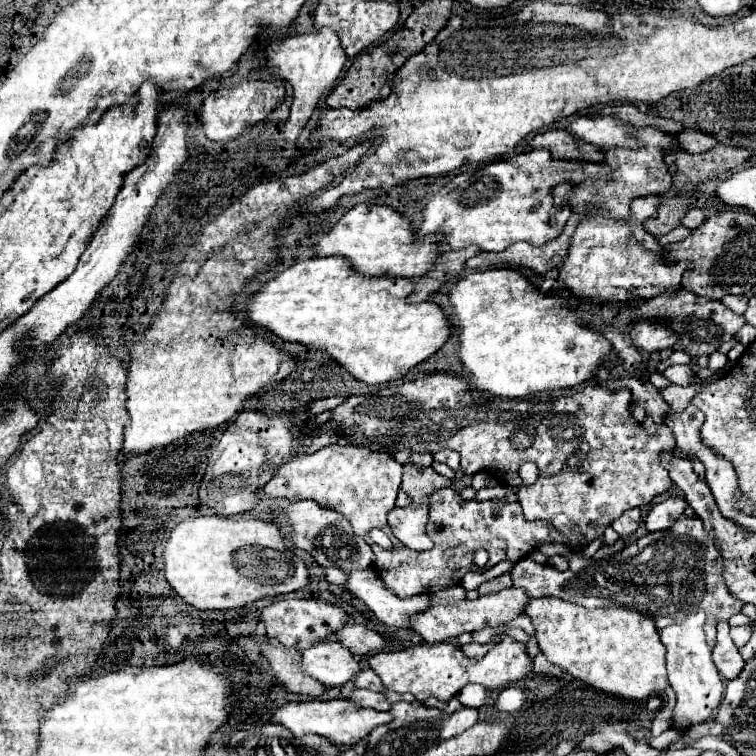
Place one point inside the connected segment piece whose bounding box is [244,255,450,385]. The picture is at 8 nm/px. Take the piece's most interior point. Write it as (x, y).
(364, 324)

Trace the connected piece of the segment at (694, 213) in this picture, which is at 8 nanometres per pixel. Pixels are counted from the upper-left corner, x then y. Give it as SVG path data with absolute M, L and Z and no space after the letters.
M692 209L692 211L688 211L686 217L682 219L682 225L688 227L688 229L696 229L696 225L700 225L704 219L706 219L706 215L704 215L702 209Z

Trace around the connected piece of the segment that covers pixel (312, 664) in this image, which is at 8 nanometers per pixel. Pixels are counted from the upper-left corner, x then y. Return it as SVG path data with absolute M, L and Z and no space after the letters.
M316 643L302 651L300 669L324 687L338 687L360 671L360 663L340 643Z

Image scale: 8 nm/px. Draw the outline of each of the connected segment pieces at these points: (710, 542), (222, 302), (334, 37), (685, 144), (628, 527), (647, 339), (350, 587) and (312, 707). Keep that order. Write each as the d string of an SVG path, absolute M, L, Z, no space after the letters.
M680 517L668 531L648 533L636 543L624 547L612 559L594 561L582 571L558 571L550 565L538 565L532 559L520 559L512 569L512 587L524 589L530 597L560 597L570 603L596 607L636 609L652 617L658 629L678 623L680 615L692 611L706 613L708 645L714 645L716 623L740 613L744 603L736 599L722 579L722 557L716 539L704 529L698 517Z
M370 143L356 145L348 149L344 155L330 159L322 165L316 165L308 173L294 175L288 179L272 179L248 189L242 197L236 199L230 207L226 207L216 219L212 219L202 235L198 237L196 245L192 245L178 265L176 275L172 277L170 285L164 291L162 307L156 311L152 323L144 331L144 335L132 343L130 347L130 371L126 383L126 409L130 415L130 423L124 427L124 455L142 455L150 453L158 447L166 447L190 433L198 433L204 429L214 429L242 411L242 405L256 395L264 385L282 381L288 373L296 369L296 361L278 351L270 341L264 337L256 337L252 327L244 325L238 317L232 315L232 301L228 297L242 291L244 283L268 269L268 265L276 263L276 239L274 231L284 221L284 213L296 201L314 195L316 189L332 183L334 177L342 175L348 167L352 167Z
M324 27L324 29L316 29L316 31L310 31L310 33L296 35L296 37L270 41L266 55L268 55L270 71L276 77L286 79L294 89L290 119L284 123L284 139L286 141L296 141L300 137L304 125L308 123L314 107L318 105L318 99L322 97L322 93L334 89L334 85L340 77L340 71L344 69L346 53L340 45L338 33L334 33L334 29Z
M684 129L676 139L678 139L680 147L688 153L702 153L716 145L714 137L708 137L702 131L694 131L694 129Z
M634 507L634 509L628 509L626 513L622 513L616 521L612 521L612 529L620 537L626 537L626 535L632 535L636 531L638 521L640 521L640 509Z
M640 321L640 323L634 323L630 329L632 345L644 353L658 353L666 347L672 347L676 343L676 339L678 339L678 335L672 333L672 329L658 325L658 323Z
M374 569L348 571L344 587L354 597L358 597L382 623L390 627L406 627L410 615L428 609L428 595L398 599L388 589L384 589Z
M310 699L310 701L294 701L294 703L286 703L286 705L280 705L276 707L274 715L272 715L272 723L280 723L282 727L286 727L296 739L302 739L304 735L322 735L326 737L330 743L334 745L354 745L358 743L360 739L364 739L376 725L382 725L384 721L384 715L390 715L390 713L384 713L384 711L374 711L374 709L358 709L354 703L346 701L346 699L330 699L330 701L320 701L320 699Z

